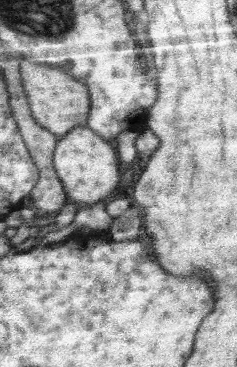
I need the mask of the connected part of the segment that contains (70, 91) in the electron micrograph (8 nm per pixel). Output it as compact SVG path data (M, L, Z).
M21 61L23 87L30 102L33 117L43 128L61 138L75 127L86 126L89 119L90 99L89 88L80 81L75 81L71 75L67 75L61 68L47 67L39 63Z

